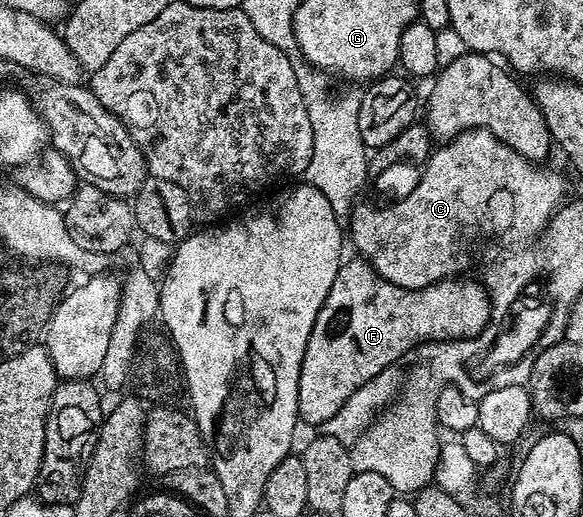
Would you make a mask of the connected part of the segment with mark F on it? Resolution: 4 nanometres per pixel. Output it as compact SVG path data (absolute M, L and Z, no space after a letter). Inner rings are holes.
M362 266L362 270L357 270L354 274L348 274L348 269L343 268L335 276L335 284L331 284L331 292L327 292L327 300L323 308L319 308L319 316L307 340L307 352L303 356L299 376L297 417L302 423L310 422L313 428L320 427L322 422L335 416L347 398L377 373L400 363L400 358L409 349L410 353L418 344L440 339L445 322L449 322L450 339L469 340L477 336L473 334L479 333L491 317L491 298L486 287L480 281L472 282L465 278L469 276L445 278L442 282L424 286L422 290L404 290L383 280L372 266Z

